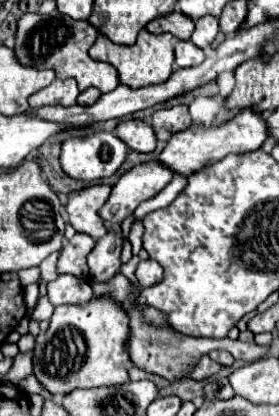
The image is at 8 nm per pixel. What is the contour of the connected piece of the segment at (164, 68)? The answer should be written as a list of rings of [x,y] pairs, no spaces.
[[[143,28],[137,36],[137,42],[131,46],[121,46],[111,42],[107,36],[99,34],[95,44],[91,46],[89,56],[93,60],[101,60],[101,62],[109,62],[117,68],[119,72],[119,80],[121,84],[127,84],[131,88],[141,88],[141,86],[151,86],[151,84],[161,84],[165,82],[171,72],[173,72],[173,44],[171,44],[173,36],[169,32],[163,34],[149,34],[147,28]]]

